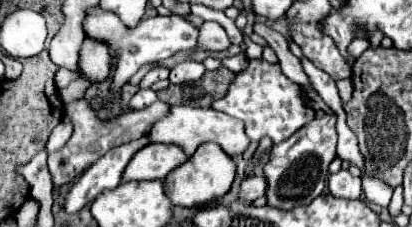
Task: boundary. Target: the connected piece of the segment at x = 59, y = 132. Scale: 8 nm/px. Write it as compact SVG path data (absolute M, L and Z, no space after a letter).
M64 116L64 120L52 130L52 134L50 134L48 142L46 142L46 152L52 154L52 152L60 150L70 140L70 136L72 136L72 122Z

